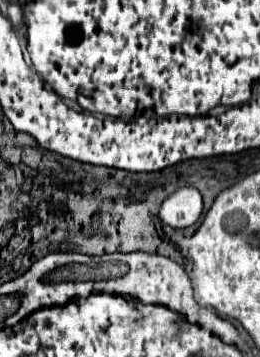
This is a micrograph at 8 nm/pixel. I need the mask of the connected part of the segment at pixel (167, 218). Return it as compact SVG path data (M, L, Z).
M180 187L162 201L158 217L174 229L184 229L184 227L194 225L200 219L202 207L204 205L202 205L202 197L198 189Z

